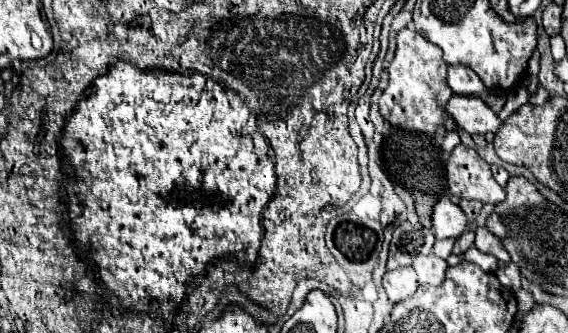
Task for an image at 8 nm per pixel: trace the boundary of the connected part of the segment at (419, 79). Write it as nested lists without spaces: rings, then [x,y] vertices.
[[[407,27],[401,29],[397,33],[397,51],[389,65],[389,85],[379,99],[383,119],[403,131],[435,135],[445,119],[445,105],[451,95],[453,91],[447,85],[447,63],[441,57],[441,49],[417,31]]]

